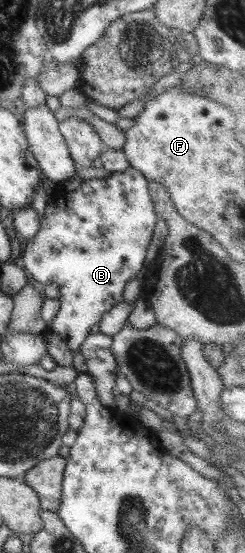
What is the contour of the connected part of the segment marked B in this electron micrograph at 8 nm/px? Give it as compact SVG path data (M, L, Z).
M128 166L124 171L111 172L104 178L84 180L77 190L57 187L53 191L52 201L45 207L36 235L23 243L19 263L30 280L35 279L44 286L52 283L58 285L60 309L48 325L48 332L58 333L72 352L80 349L90 334L90 327L99 325L104 312L123 301L126 283L141 276L158 220L148 184L149 181L140 171Z

